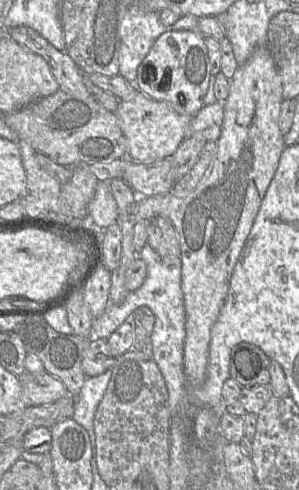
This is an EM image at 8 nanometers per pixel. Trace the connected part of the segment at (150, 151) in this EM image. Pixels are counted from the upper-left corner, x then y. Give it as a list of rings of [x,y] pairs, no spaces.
[[[137,91],[130,100],[120,101],[114,112],[125,139],[126,157],[135,162],[150,163],[169,158],[189,134],[192,116],[180,113],[163,102]]]

